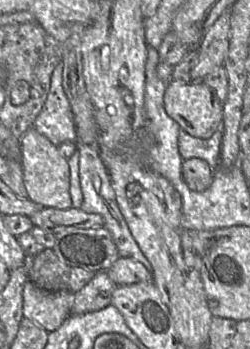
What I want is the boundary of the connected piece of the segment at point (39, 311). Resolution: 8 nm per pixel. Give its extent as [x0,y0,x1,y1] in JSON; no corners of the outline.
[23,280,74,332]

